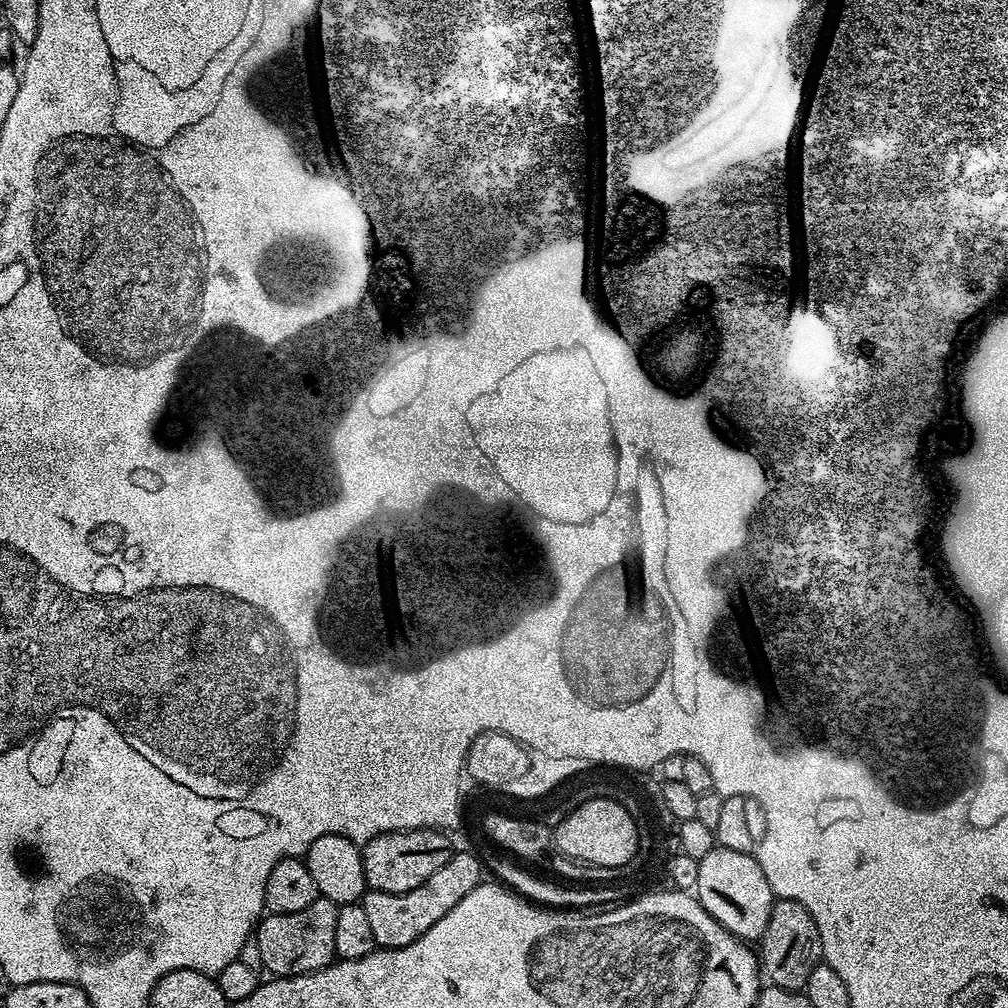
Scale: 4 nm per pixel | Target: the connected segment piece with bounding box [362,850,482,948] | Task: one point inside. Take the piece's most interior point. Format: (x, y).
(397, 919)

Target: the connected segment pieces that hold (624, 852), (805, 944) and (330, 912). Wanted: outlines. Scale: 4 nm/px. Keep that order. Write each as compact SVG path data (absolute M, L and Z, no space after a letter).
M598 797L592 801L582 802L571 812L563 813L559 819L560 825L555 825L554 828L554 843L557 850L593 869L623 869L629 862L637 859L636 851L641 851L642 845L634 818L626 806L610 797Z
M773 899L770 922L766 922L764 935L758 941L758 959L767 983L771 987L785 988L791 992L804 990L811 971L822 963L823 955L824 947L818 926L810 910L806 910L802 902Z
M319 895L304 910L294 913L278 914L273 912L265 915L256 926L254 945L260 960L264 963L263 971L277 976L301 976L307 972L322 970L327 964L333 963L334 929L338 919L338 906L332 900Z

